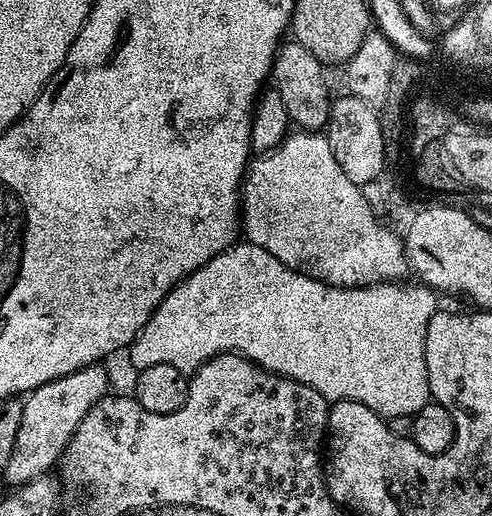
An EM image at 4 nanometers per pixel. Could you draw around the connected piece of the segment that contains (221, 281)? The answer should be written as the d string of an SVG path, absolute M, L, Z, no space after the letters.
M239 240L224 252L220 252L202 265L199 270L192 272L178 286L172 287L166 293L164 300L152 312L148 324L139 332L137 338L130 343L128 355L130 362L134 365L135 371L144 368L152 368L152 364L172 364L172 368L180 368L180 372L187 376L199 370L203 362L209 358L214 358L218 354L238 354L241 358L254 362L257 366L263 366L271 374L279 374L285 378L296 380L300 384L308 384L308 388L316 388L320 396L324 396L326 401L333 404L336 402L359 402L368 408L372 408L375 416L381 416L388 420L392 416L414 415L424 404L431 401L430 393L430 365L426 362L426 333L428 332L428 320L437 314L440 309L438 303L439 295L431 290L429 286L413 284L414 286L402 286L401 281L377 282L375 286L329 286L315 278L304 276L276 260L272 252L264 252L256 244Z

